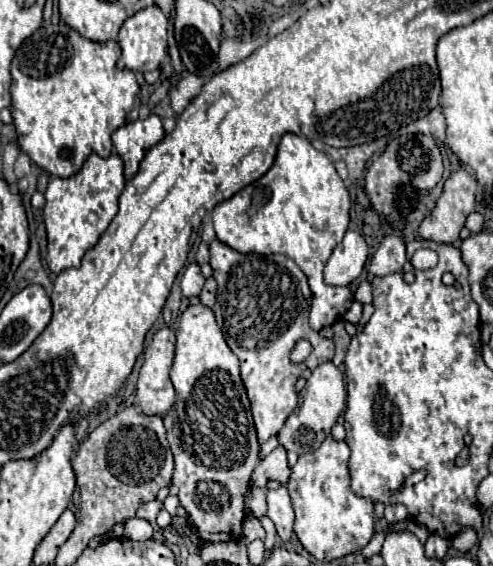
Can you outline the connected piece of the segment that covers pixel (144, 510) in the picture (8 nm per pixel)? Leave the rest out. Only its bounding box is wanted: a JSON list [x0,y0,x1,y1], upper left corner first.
[137,500,163,522]

